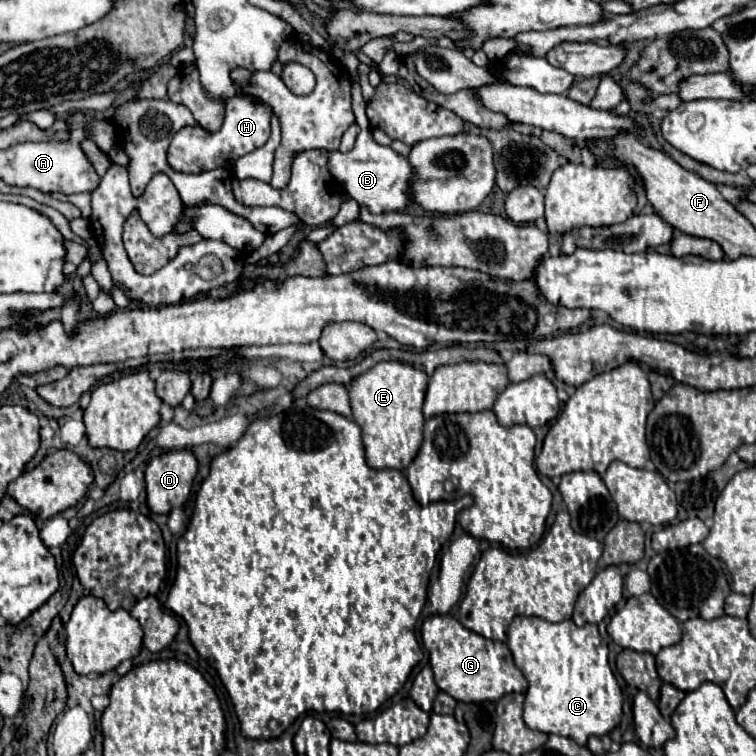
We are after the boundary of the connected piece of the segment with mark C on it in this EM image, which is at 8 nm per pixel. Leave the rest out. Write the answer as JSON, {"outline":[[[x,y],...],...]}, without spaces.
{"outline":[[[516,615],[508,627],[506,645],[514,655],[516,667],[520,667],[528,679],[528,691],[525,692],[524,700],[524,723],[528,727],[544,731],[548,735],[550,733],[564,735],[580,745],[586,745],[586,739],[590,735],[606,735],[610,729],[614,729],[620,723],[622,693],[610,667],[608,647],[600,639],[596,625],[588,623],[584,627],[576,627],[574,621],[570,619],[560,623],[550,623],[538,617]]]}

